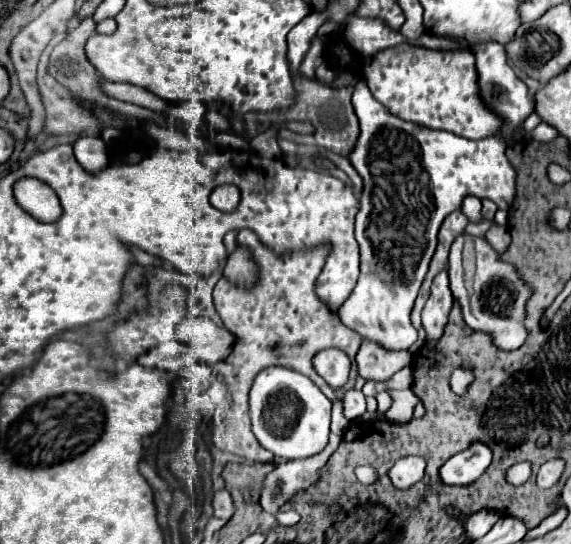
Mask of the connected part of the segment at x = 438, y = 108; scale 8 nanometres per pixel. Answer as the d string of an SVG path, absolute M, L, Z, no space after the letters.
M343 39L332 40L331 43L332 46L328 46L331 57L338 59L338 61L332 61L333 66L352 69L366 78L372 96L380 104L384 104L392 114L396 114L404 120L428 126L428 128L450 130L454 134L460 134L460 136L470 138L470 140L490 136L500 128L500 118L494 116L494 112L490 112L486 106L482 106L482 100L478 98L474 56L468 48L464 48L464 50L428 50L428 48L422 48L422 46L400 44L400 46L394 46L394 48L388 48L388 50L382 50L378 54L374 54L372 64L366 64L362 63L362 60L348 48Z

